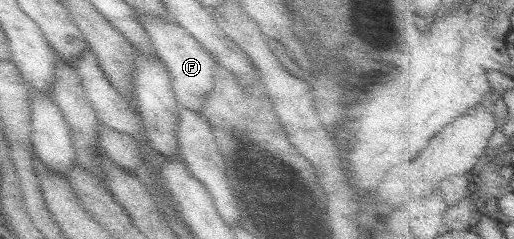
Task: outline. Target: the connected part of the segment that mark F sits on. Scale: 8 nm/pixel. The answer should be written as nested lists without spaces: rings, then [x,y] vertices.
[[[141,17],[143,27],[147,29],[157,53],[161,55],[161,59],[165,61],[165,65],[171,71],[171,81],[173,81],[173,91],[175,91],[175,99],[183,109],[191,109],[201,113],[203,111],[203,101],[209,95],[209,91],[213,89],[213,57],[197,43],[197,39],[193,35],[189,35],[181,25],[177,25],[177,21],[151,21],[149,17]]]

